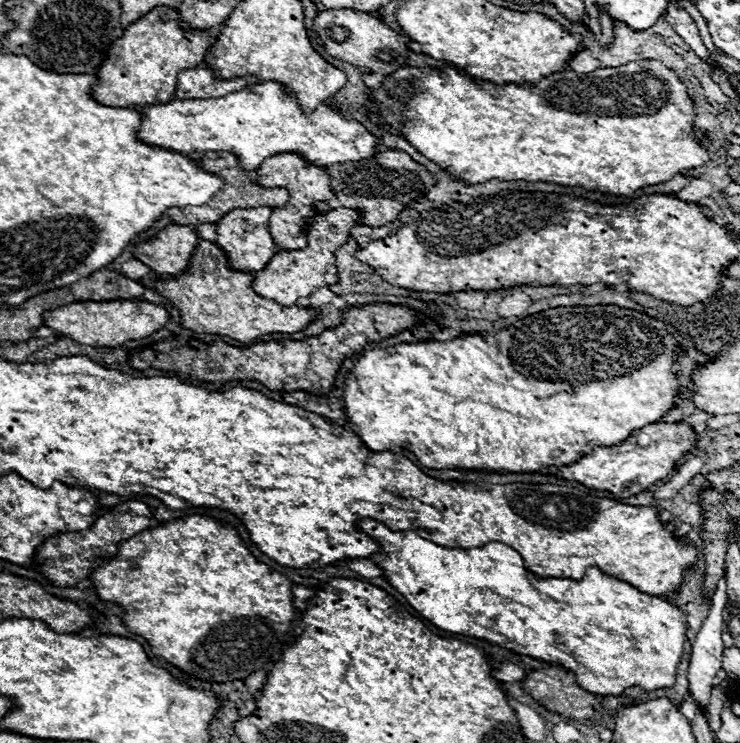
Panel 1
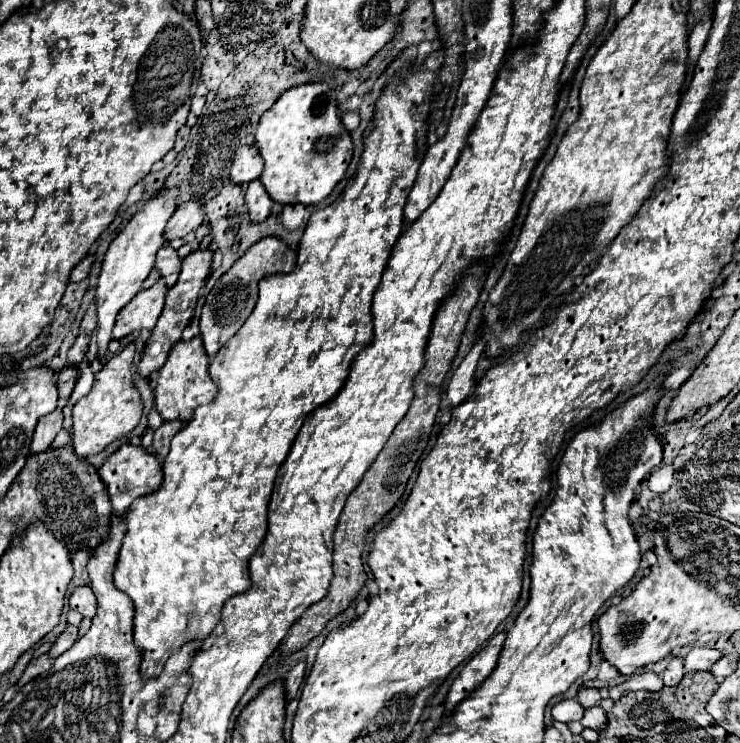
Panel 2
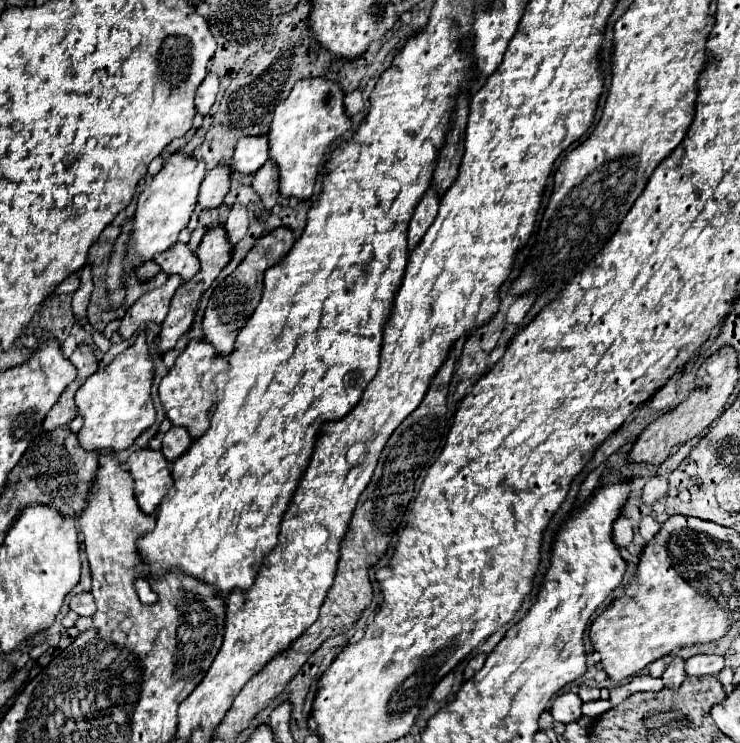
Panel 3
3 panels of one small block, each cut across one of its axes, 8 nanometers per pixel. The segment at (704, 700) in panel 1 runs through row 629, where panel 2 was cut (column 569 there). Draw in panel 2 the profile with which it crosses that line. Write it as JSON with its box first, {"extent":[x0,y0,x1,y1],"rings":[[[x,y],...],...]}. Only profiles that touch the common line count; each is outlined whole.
{"extent":[552,700,584,722],"rings":[[[562,700],[552,708],[552,716],[558,722],[572,722],[572,720],[580,720],[584,716],[584,708],[576,702],[576,700]]]}

